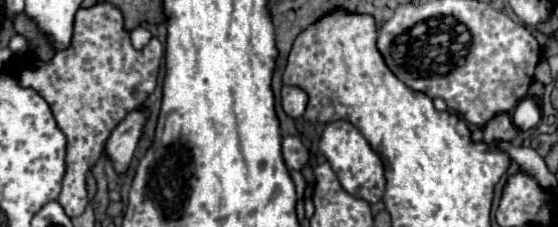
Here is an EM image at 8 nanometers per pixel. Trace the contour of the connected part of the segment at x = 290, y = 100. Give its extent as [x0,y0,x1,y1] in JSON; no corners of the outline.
[282,87,308,119]

